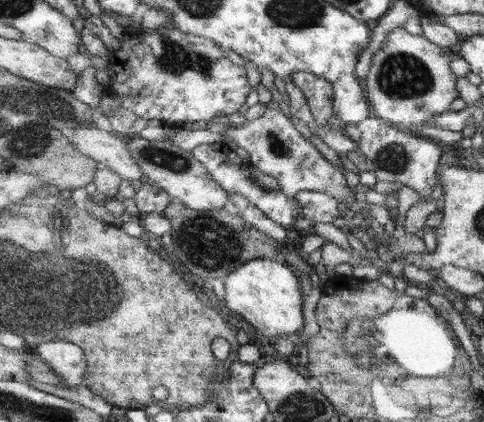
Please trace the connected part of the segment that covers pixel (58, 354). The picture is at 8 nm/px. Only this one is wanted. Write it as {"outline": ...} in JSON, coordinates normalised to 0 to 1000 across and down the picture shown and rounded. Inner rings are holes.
{"outline":[[[107,806],[91,810],[74,836],[99,858],[136,919],[174,912],[182,853],[169,822],[132,806]]]}

